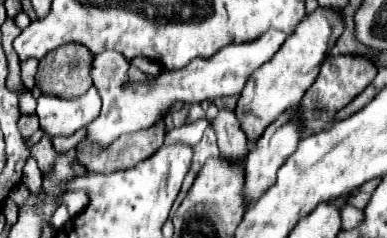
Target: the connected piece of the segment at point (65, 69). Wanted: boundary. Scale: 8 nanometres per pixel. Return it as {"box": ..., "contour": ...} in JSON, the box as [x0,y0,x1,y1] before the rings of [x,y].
{"box":[37,44,93,98],"contour":[[[61,44],[39,62],[37,86],[41,94],[77,98],[91,88],[93,54],[83,44]]]}

